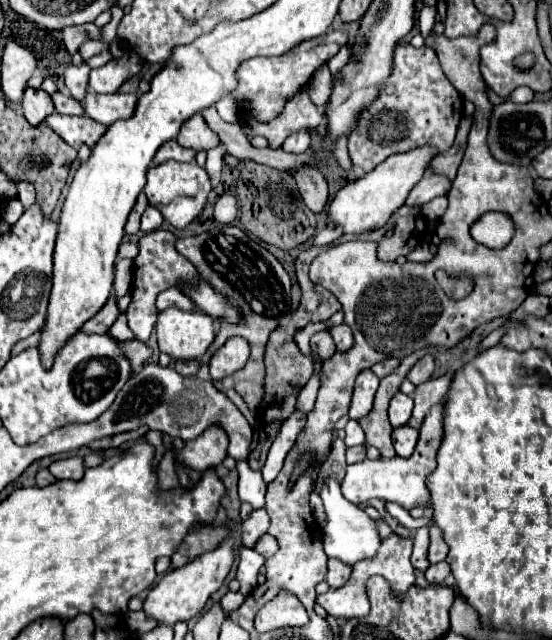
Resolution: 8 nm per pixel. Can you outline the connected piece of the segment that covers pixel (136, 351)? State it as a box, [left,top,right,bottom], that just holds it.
[116,340,152,372]

